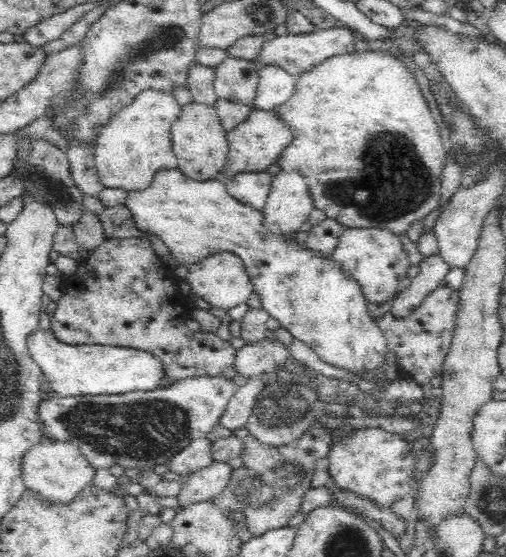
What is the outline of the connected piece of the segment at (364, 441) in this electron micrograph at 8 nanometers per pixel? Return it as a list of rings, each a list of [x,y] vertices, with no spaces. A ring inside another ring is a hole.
[[[361,428],[343,442],[335,442],[328,454],[328,472],[331,484],[341,491],[362,496],[379,508],[391,508],[405,496],[414,495],[413,472],[417,464],[417,454],[413,443],[406,441],[401,434],[387,432],[380,428]]]

